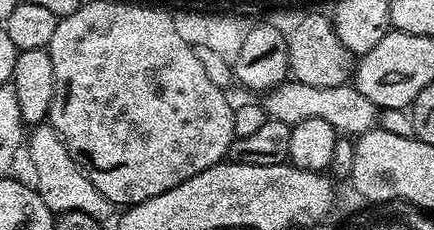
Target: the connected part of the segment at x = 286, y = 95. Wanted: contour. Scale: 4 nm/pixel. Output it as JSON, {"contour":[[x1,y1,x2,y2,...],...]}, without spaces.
{"contour":[[286,79,265,94,264,104,267,114,275,121,291,126,304,119,324,119,342,135,367,133,375,128,379,114,376,106,364,99,364,95,360,95,360,91,350,83,336,87,312,87,308,83]]}

